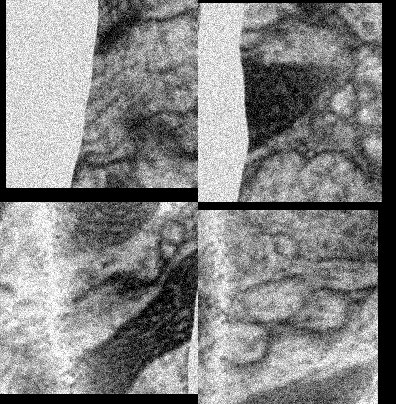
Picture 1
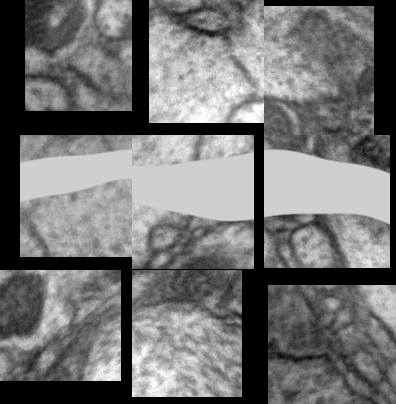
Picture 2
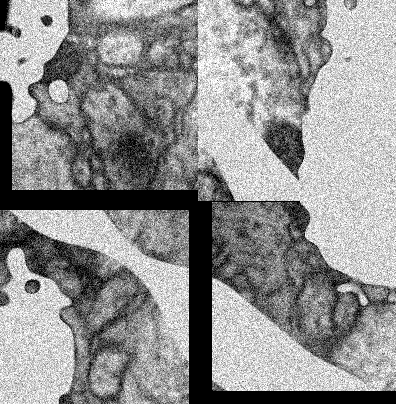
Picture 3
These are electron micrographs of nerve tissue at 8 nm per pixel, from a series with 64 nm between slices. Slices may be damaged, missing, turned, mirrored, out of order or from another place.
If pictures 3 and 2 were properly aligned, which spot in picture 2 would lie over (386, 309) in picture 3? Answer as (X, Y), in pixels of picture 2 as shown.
(224, 60)

